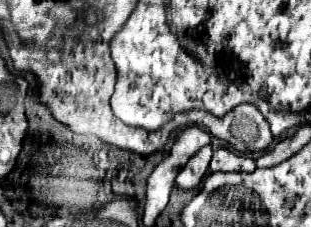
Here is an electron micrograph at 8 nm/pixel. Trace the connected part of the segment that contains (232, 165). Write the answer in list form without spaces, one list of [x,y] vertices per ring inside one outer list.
[[[217,148],[211,156],[209,170],[211,172],[239,172],[243,156],[231,152],[229,148]]]

